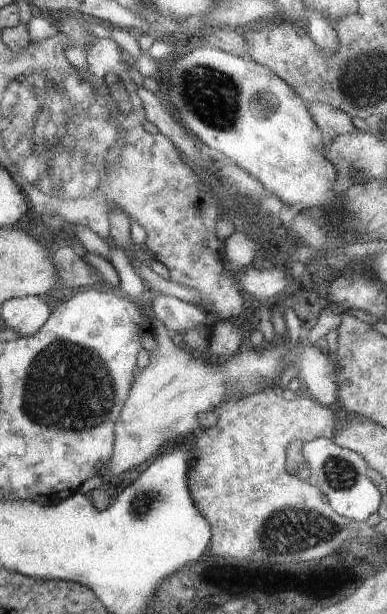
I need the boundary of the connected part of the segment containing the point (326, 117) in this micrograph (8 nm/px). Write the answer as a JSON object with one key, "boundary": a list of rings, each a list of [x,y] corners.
{"boundary":[[[310,103],[309,113],[321,130],[324,146],[329,146],[333,136],[352,134],[357,131],[349,114],[326,103]]]}

